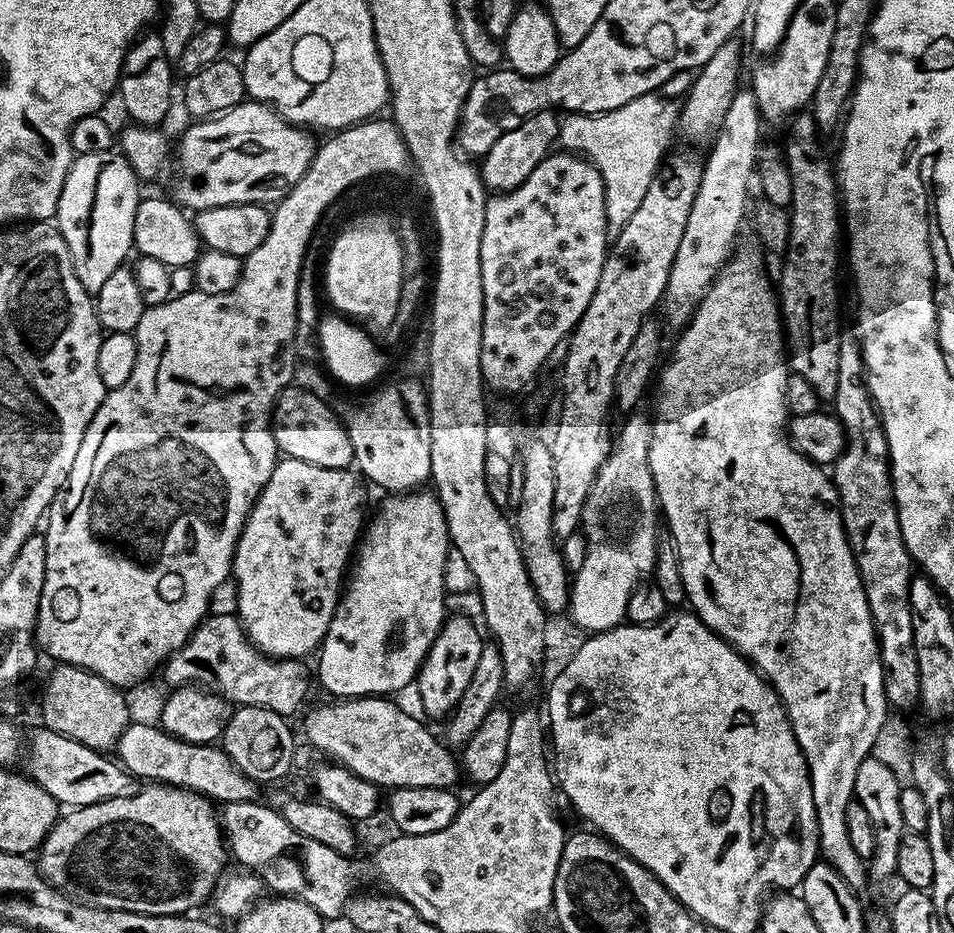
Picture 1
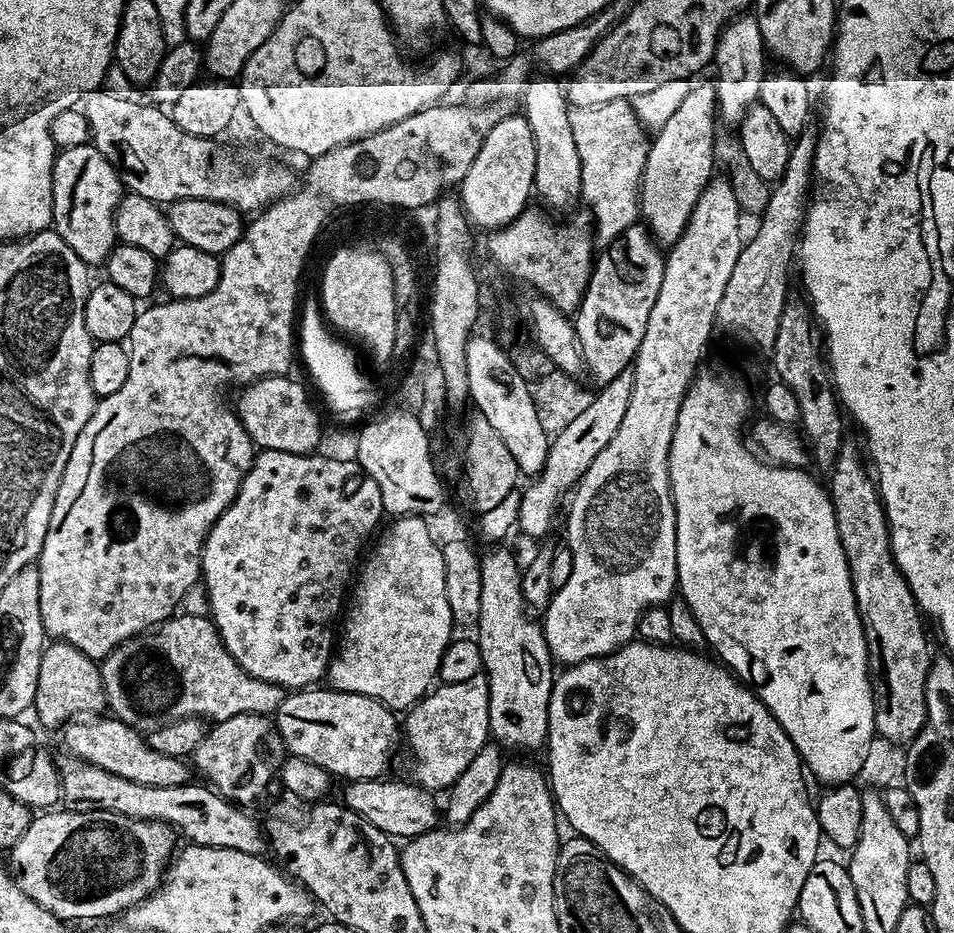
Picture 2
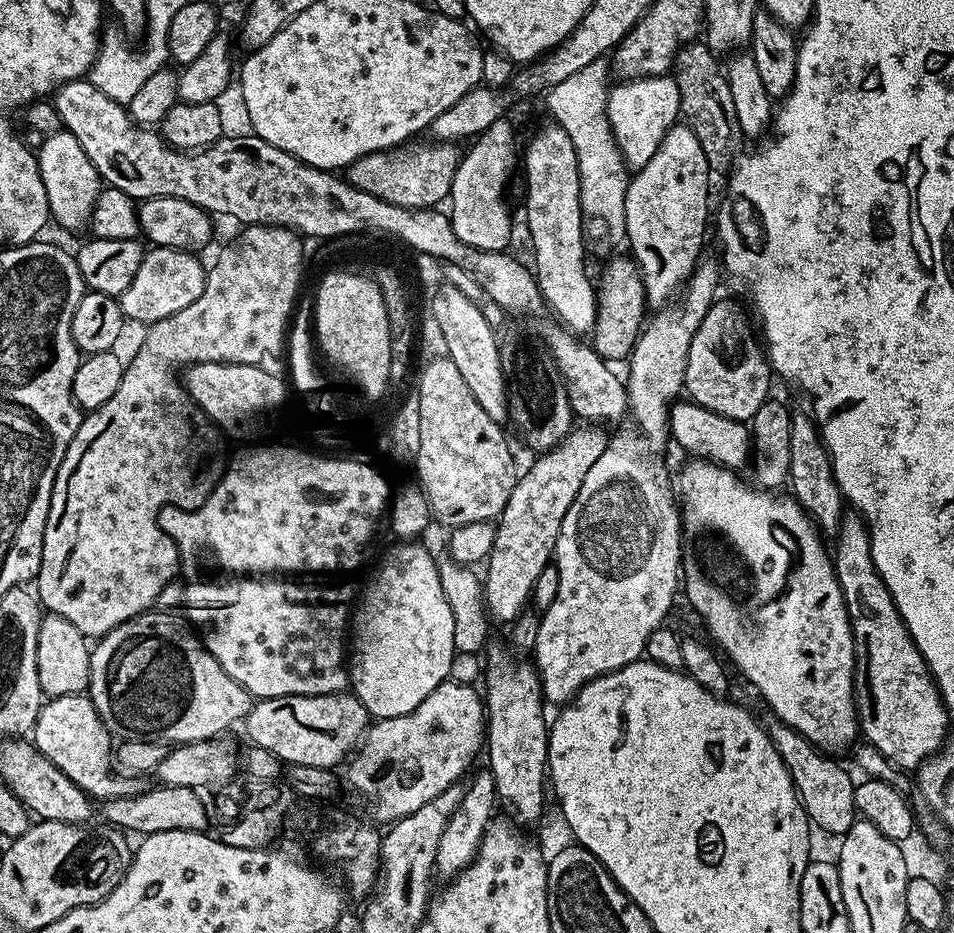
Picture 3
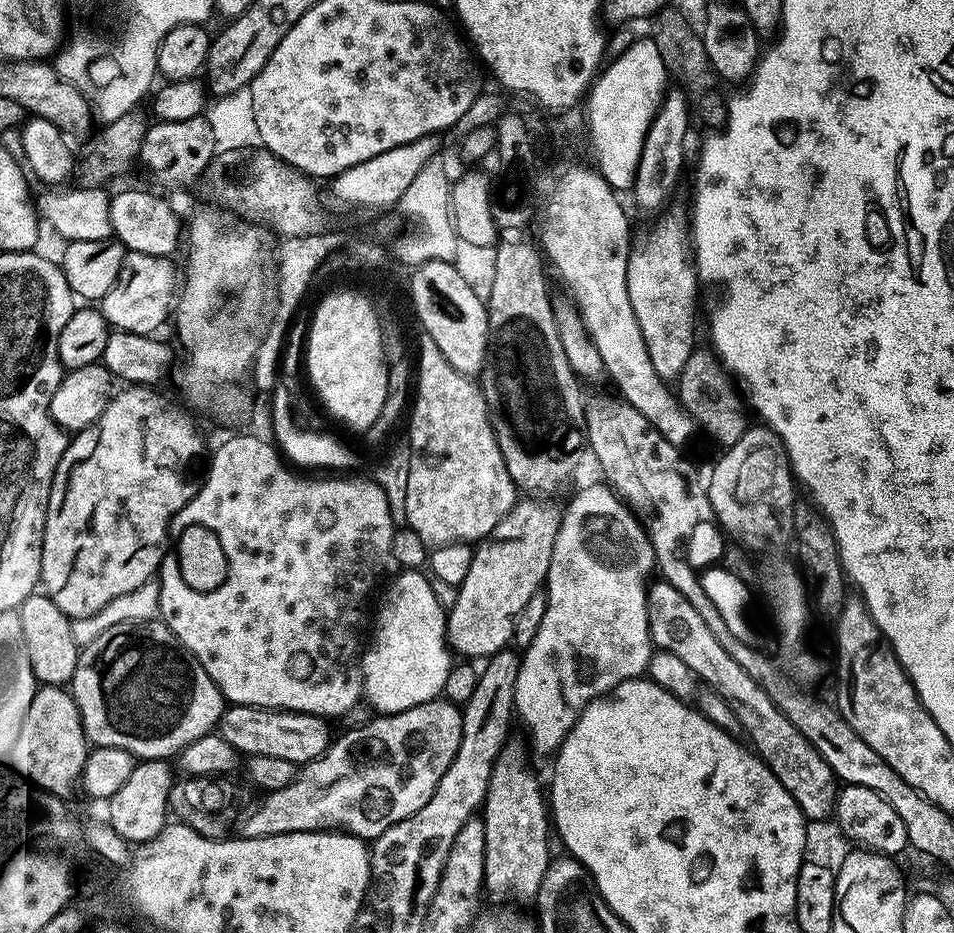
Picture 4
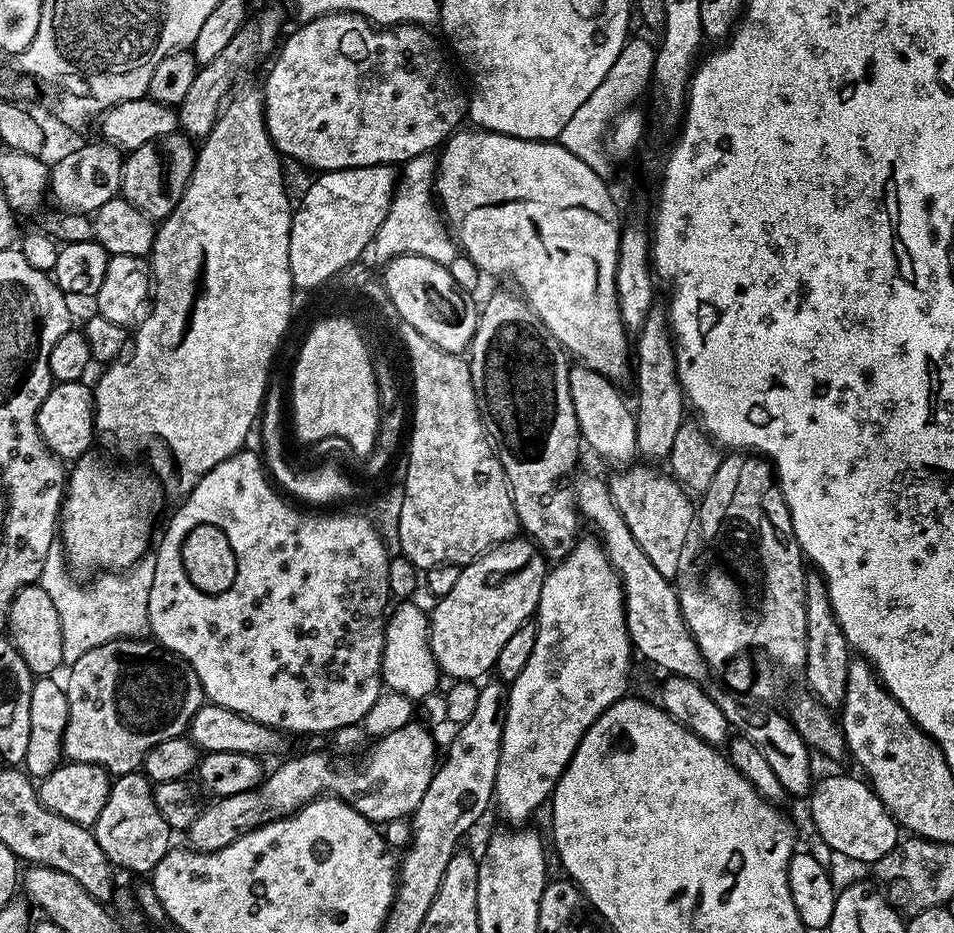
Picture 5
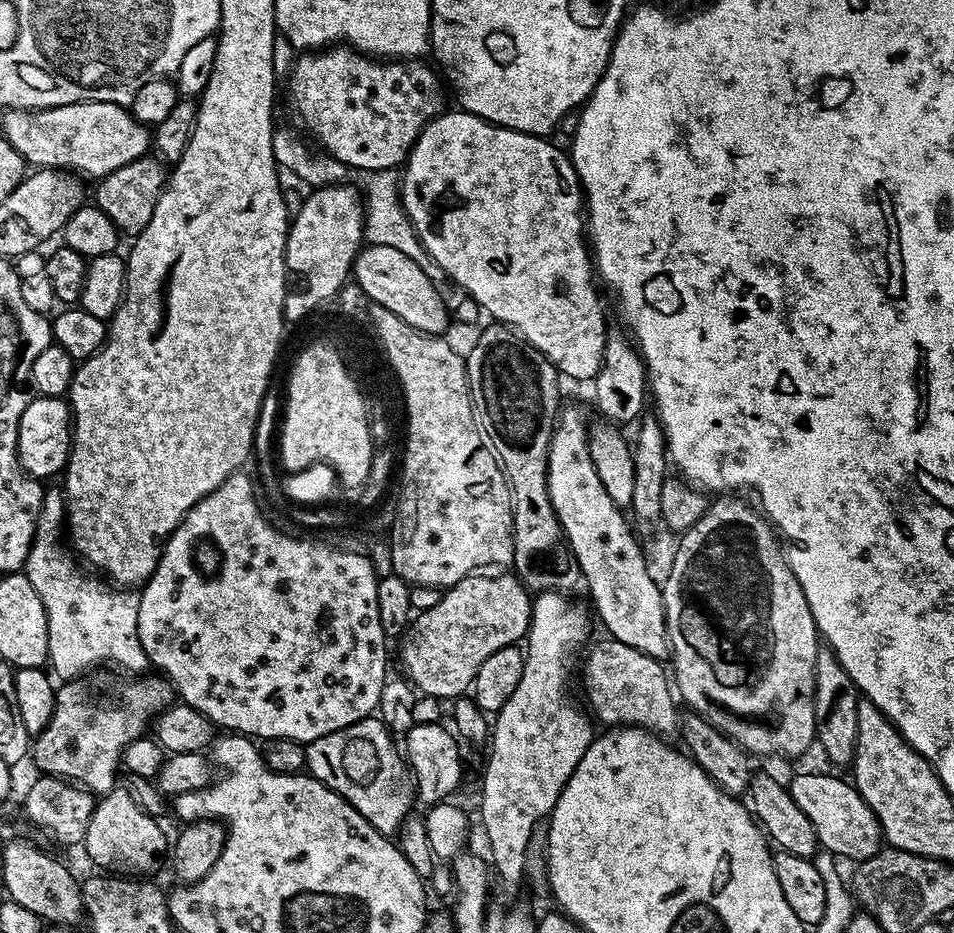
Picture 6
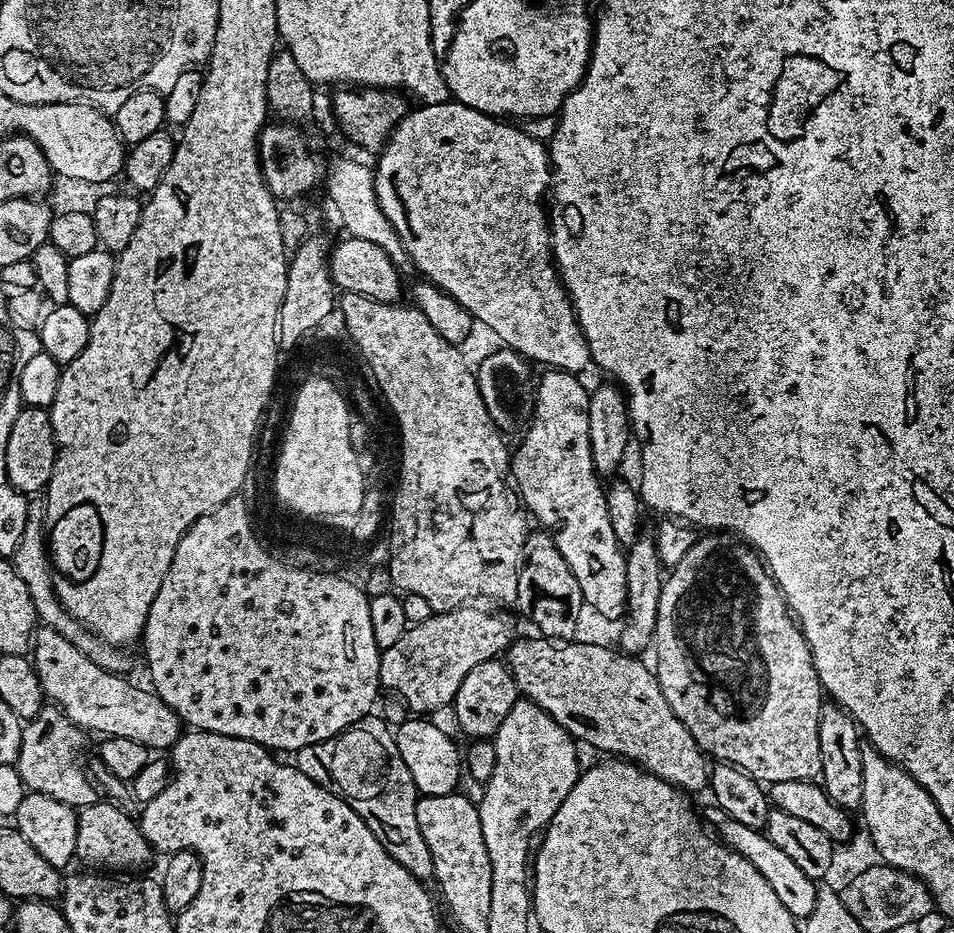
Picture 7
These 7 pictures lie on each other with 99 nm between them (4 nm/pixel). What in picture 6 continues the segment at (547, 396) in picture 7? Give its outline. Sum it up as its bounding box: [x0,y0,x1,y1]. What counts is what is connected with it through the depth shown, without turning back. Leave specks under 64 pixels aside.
[548,408,670,661]

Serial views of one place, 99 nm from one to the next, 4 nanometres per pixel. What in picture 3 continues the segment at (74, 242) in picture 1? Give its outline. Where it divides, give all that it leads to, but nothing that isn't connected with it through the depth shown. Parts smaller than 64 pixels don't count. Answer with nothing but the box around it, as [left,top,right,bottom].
[38,130,102,228]

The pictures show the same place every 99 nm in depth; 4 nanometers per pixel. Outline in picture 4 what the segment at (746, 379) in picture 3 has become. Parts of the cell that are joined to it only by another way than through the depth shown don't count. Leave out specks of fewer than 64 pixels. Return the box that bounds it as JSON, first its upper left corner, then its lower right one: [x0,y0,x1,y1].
[678,351,750,449]

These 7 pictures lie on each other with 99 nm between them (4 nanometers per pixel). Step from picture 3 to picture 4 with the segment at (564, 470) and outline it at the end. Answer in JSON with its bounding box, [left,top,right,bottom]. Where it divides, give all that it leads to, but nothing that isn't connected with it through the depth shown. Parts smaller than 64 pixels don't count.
[446,498,561,658]

